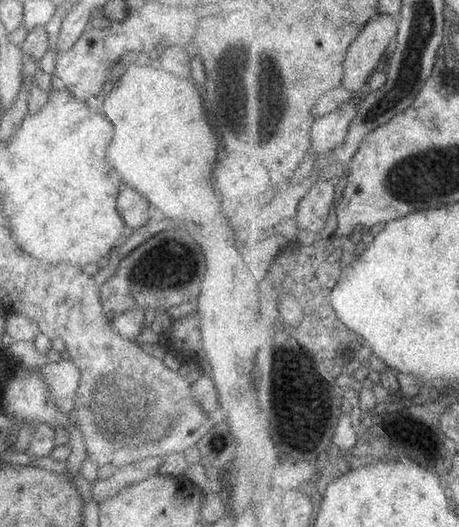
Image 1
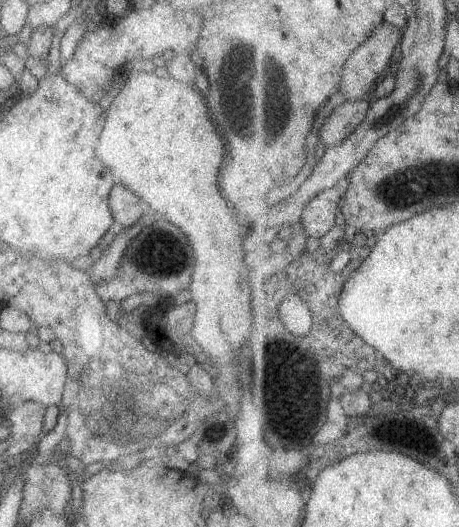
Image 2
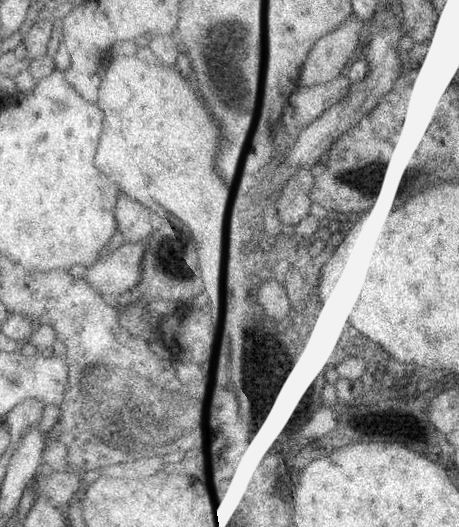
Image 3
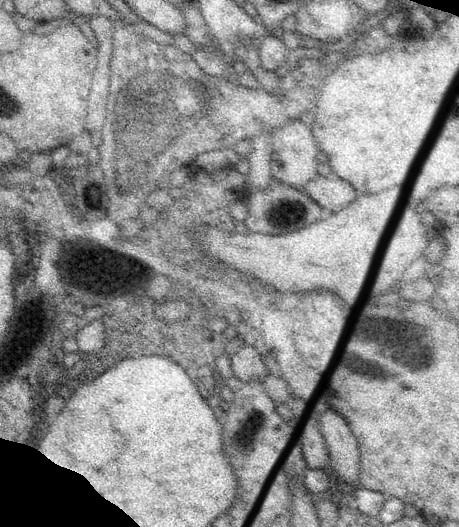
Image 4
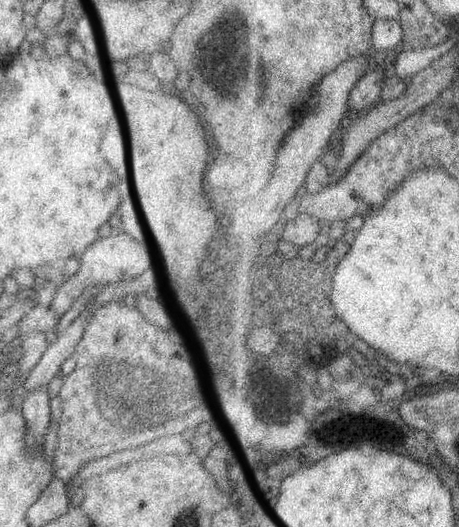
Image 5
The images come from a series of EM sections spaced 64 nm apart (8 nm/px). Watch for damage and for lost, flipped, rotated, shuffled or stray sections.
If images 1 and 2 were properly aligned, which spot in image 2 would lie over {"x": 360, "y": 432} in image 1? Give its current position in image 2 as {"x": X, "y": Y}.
{"x": 353, "y": 426}

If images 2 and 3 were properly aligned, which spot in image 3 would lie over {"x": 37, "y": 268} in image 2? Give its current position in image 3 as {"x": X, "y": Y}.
{"x": 40, "y": 274}

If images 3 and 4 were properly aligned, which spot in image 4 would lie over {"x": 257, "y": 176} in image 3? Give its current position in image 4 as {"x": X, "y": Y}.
{"x": 287, "y": 349}

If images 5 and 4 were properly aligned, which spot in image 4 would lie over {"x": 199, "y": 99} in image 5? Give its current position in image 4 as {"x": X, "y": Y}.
{"x": 376, "y": 305}

